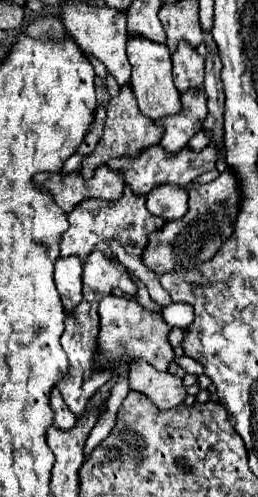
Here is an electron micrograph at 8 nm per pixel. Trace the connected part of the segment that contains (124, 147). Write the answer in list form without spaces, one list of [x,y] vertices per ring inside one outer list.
[[[123,86],[119,96],[111,98],[111,102],[107,104],[107,118],[105,118],[103,136],[99,138],[95,150],[81,162],[81,168],[77,172],[81,172],[81,176],[85,176],[85,178],[91,178],[93,170],[103,166],[109,158],[121,158],[121,156],[133,158],[133,156],[141,154],[143,150],[159,144],[159,140],[161,140],[161,128],[153,120],[145,120],[145,116],[141,116],[131,88]]]

